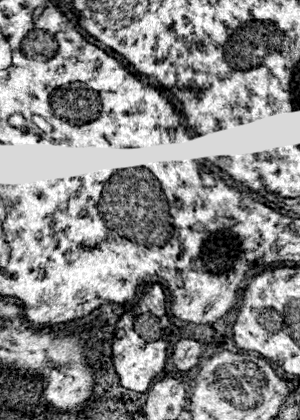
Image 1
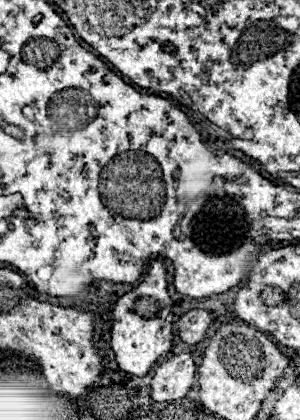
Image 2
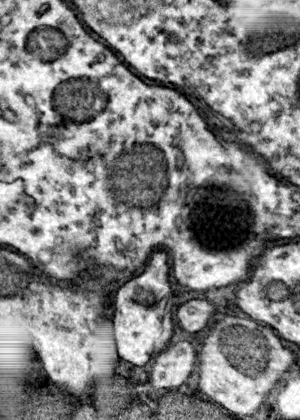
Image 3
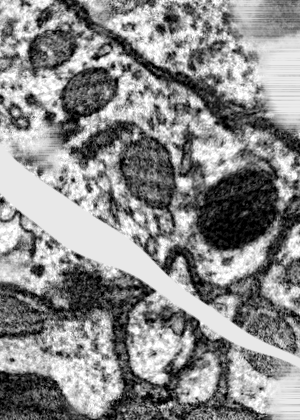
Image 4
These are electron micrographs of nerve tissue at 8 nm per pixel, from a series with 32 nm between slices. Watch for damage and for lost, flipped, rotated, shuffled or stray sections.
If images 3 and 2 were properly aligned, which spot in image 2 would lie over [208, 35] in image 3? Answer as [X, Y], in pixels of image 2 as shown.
[202, 44]

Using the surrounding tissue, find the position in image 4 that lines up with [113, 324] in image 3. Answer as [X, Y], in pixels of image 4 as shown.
[124, 346]

